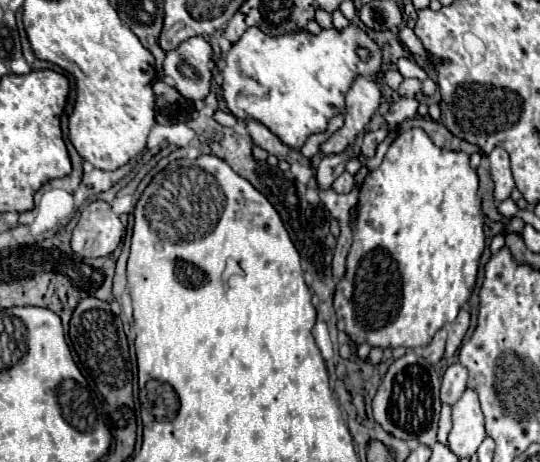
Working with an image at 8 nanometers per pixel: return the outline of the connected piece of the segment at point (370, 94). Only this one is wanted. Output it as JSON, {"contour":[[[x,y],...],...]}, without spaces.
{"contour":[[[358,75],[346,95],[346,117],[344,127],[332,133],[322,145],[322,155],[342,153],[344,149],[352,147],[356,135],[368,125],[372,115],[378,111],[380,105],[380,87],[370,75]]]}

